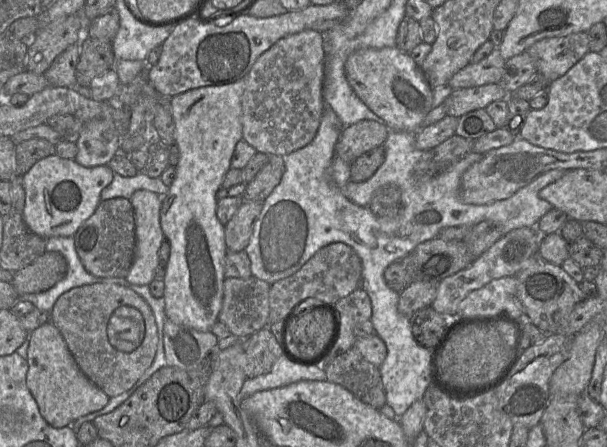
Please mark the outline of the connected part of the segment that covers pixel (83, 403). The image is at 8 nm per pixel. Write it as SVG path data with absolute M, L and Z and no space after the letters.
M51 321L28 333L28 336L26 384L41 416L50 426L71 426L79 417L106 406L110 397L81 372L60 331Z

